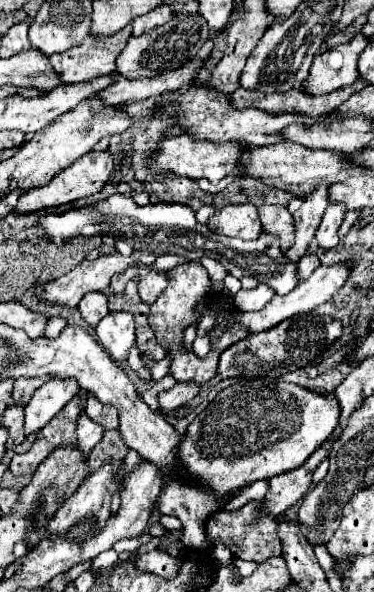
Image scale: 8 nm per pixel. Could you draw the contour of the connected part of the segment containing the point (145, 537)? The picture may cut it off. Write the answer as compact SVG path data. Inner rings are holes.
M143 533L141 536L133 539L124 539L116 542L113 545L113 549L119 554L125 551L135 551L141 545L145 545L145 543L149 543L153 537L148 533Z

